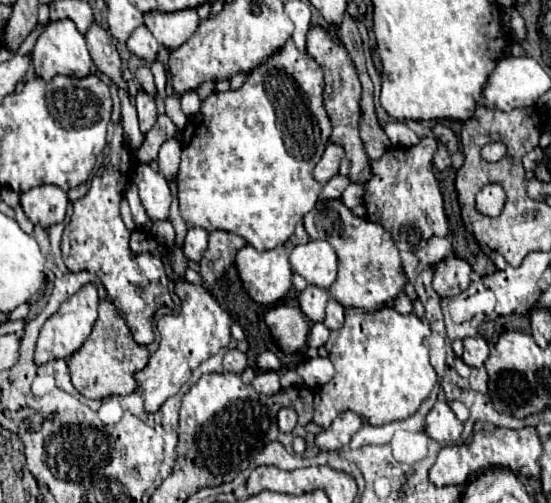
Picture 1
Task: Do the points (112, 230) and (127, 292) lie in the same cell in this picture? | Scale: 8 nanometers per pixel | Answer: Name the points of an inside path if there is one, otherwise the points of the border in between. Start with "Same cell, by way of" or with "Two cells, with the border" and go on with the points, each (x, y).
Same cell, by way of (113, 247), (128, 271), (121, 276)

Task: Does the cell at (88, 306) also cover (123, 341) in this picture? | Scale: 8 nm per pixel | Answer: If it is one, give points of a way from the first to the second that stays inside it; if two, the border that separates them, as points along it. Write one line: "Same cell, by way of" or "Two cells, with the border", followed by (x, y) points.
Two cells, with the border (66, 360), (73, 353), (76, 353), (89, 338), (93, 325), (97, 317), (99, 317), (100, 300)

